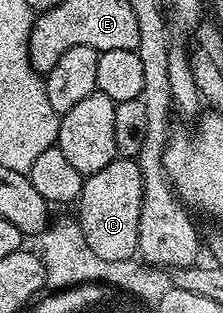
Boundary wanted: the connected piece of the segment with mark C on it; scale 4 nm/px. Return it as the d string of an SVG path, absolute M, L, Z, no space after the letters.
M115 156L100 168L100 172L83 177L82 191L76 203L76 221L88 248L92 248L101 260L128 261L137 255L141 203L142 177L135 159Z

